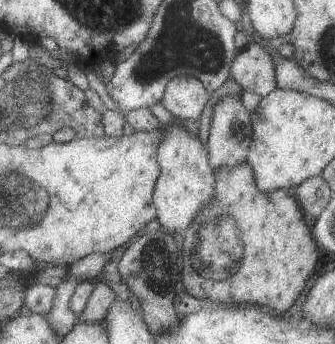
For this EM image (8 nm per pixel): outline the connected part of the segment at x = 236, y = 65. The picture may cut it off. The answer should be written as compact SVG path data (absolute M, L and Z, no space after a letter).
M248 43L232 62L231 75L242 92L252 91L261 97L278 88L276 81L276 62L266 45Z

